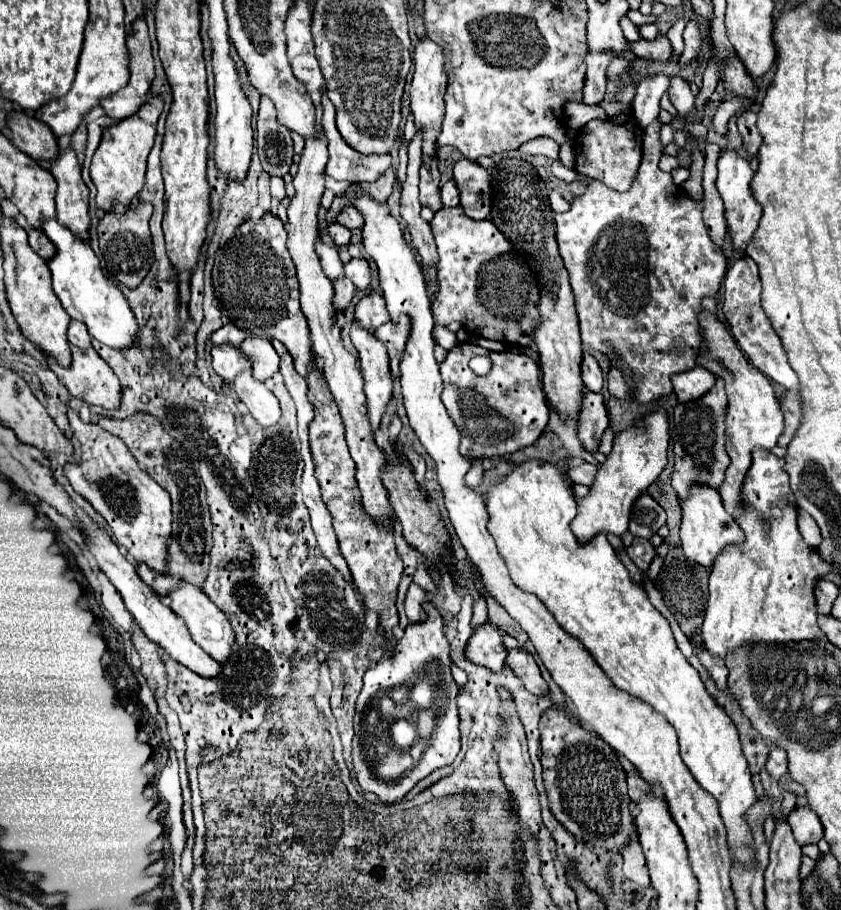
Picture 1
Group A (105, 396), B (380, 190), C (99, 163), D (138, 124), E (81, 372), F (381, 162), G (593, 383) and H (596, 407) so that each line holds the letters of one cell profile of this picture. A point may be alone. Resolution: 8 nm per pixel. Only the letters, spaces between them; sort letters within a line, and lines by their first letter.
A E
B
C D
F
G
H

